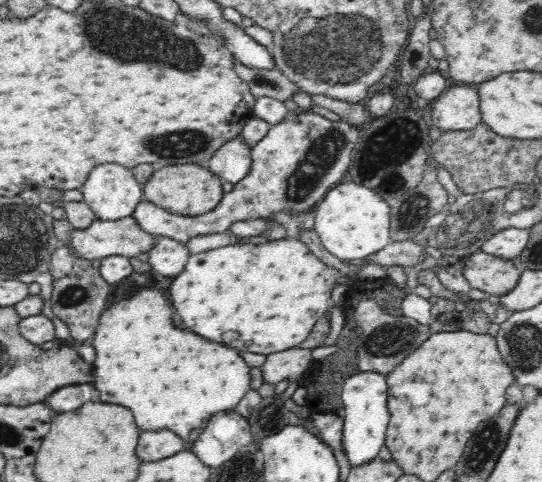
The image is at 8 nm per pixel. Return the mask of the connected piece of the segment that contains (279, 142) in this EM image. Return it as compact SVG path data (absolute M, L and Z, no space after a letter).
M312 112L288 117L280 123L270 126L266 137L256 147L252 147L250 153L252 163L248 175L242 181L235 183L230 192L224 193L212 211L196 217L174 215L144 199L136 206L135 212L131 216L144 231L152 235L181 241L186 245L193 237L228 232L239 221L273 219L280 211L290 215L301 215L314 209L330 189L347 180L346 173L352 161L352 149L360 140L360 135L365 135L365 133L357 126L348 124L348 122L334 122Z

